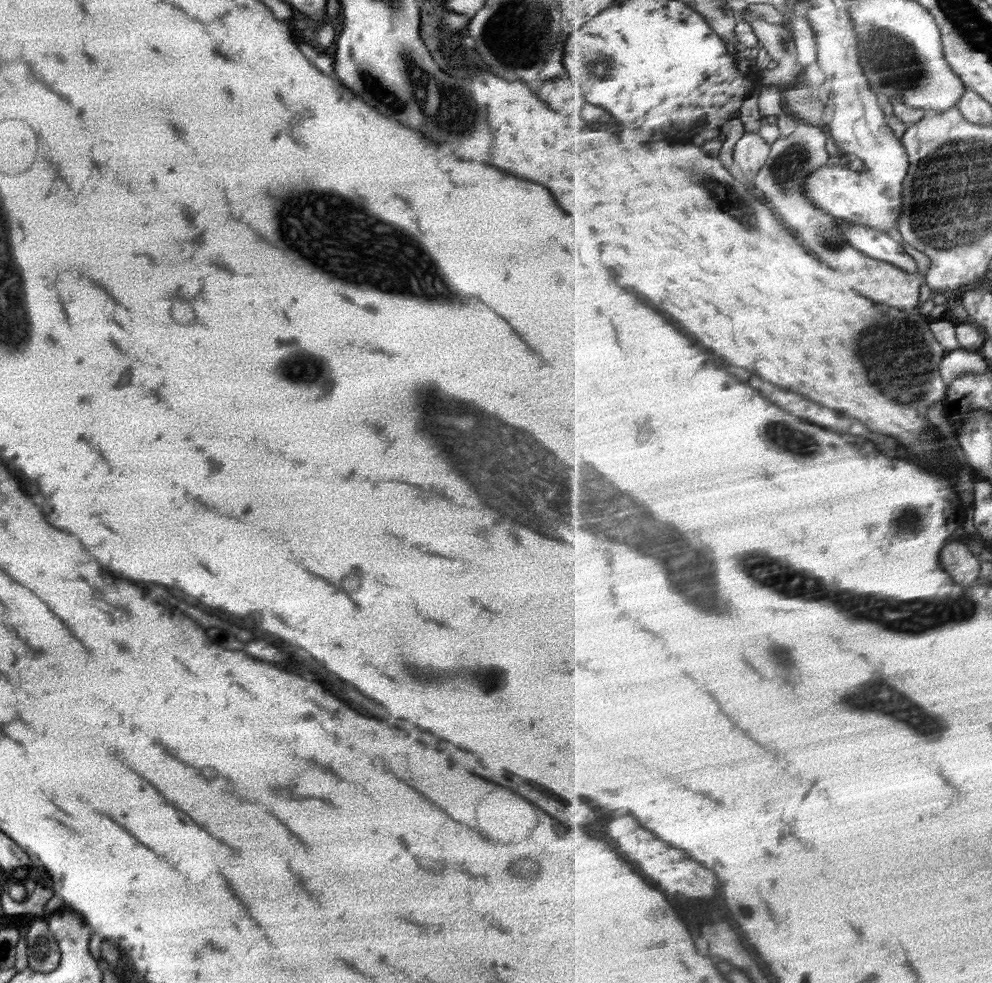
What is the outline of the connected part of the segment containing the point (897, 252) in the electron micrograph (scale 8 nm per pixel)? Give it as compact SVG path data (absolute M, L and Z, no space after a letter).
M842 220L845 225L845 237L852 246L864 251L868 256L891 262L909 273L920 272L919 262L905 249L903 243L894 240L883 230L866 225L857 225Z

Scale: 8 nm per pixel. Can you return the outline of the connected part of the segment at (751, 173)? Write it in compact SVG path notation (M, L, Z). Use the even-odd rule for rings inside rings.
M746 132L737 142L734 149L734 160L738 162L744 172L743 179L755 180L759 170L771 157L773 144L769 144L760 133Z

